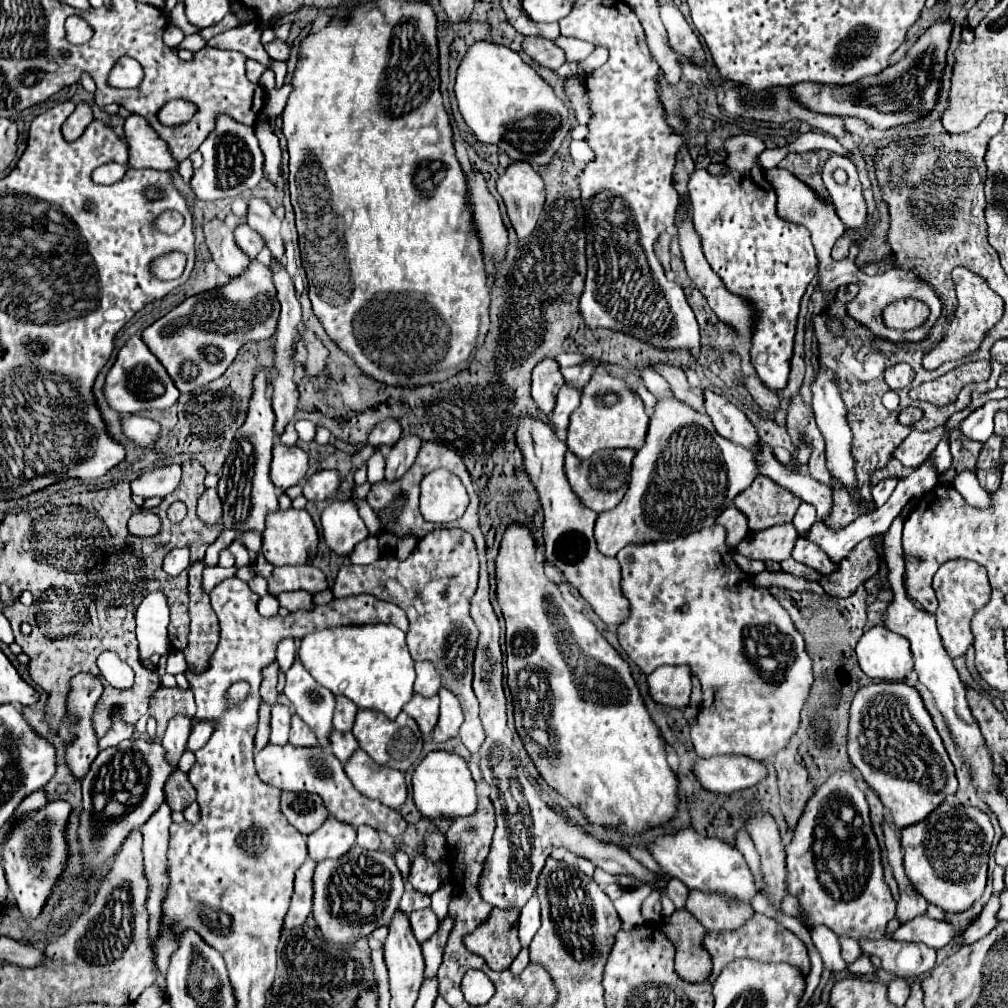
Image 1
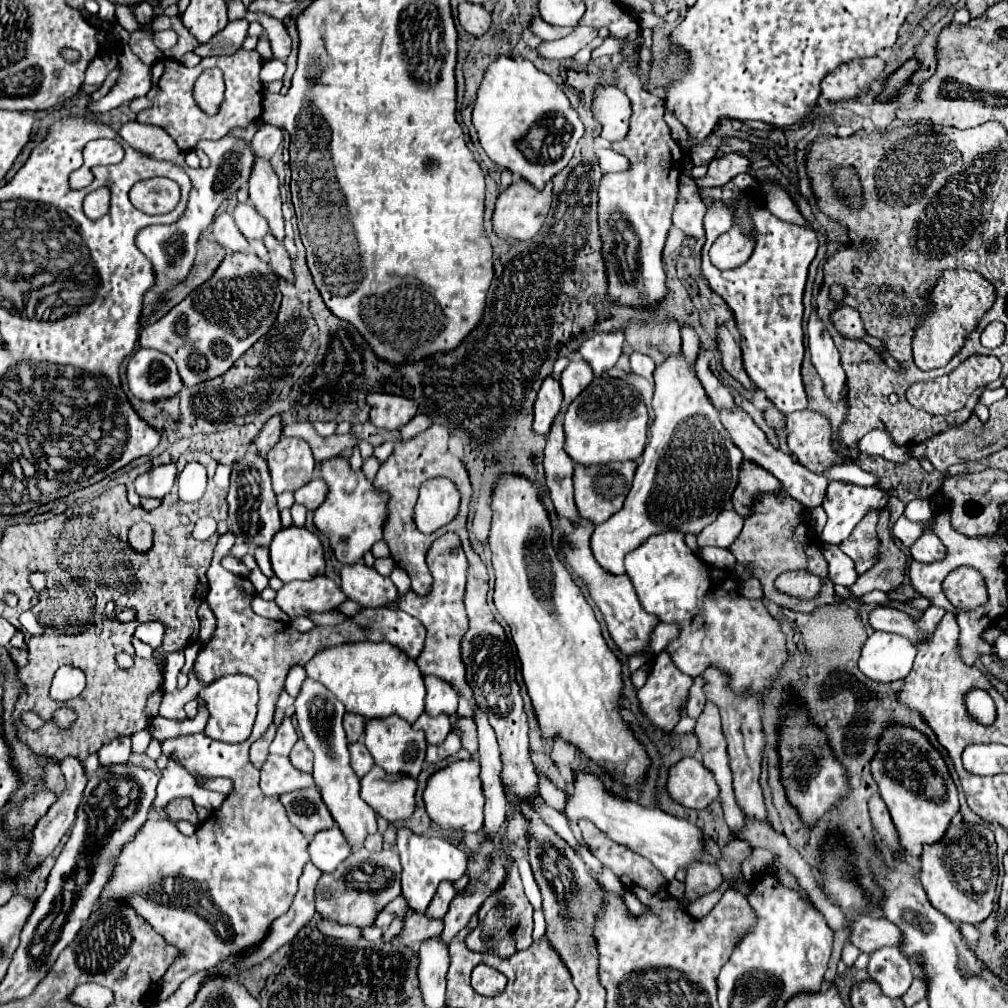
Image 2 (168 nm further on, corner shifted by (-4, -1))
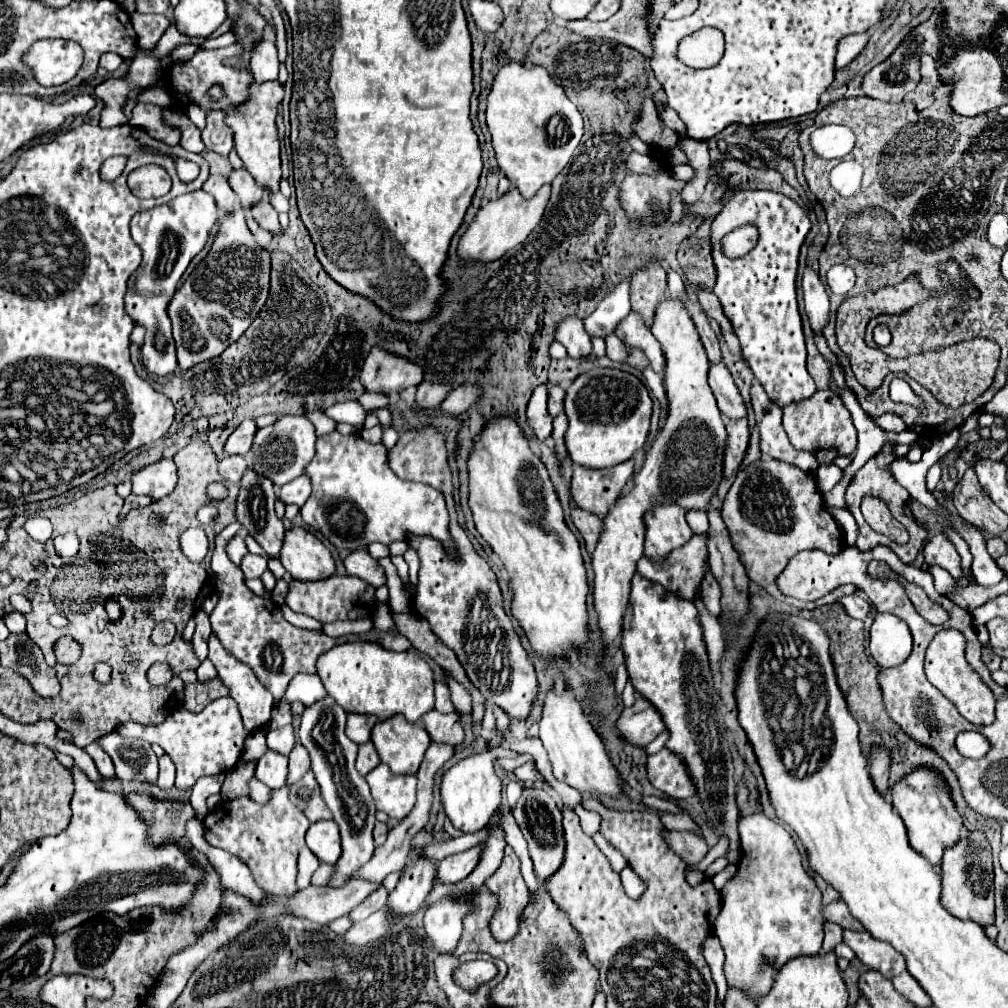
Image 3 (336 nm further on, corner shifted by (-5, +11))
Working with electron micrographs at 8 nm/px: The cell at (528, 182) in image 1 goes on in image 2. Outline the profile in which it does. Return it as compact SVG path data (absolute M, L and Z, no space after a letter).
M523 178L515 180L507 190L503 190L497 198L495 204L495 212L493 212L493 232L501 238L501 240L531 240L543 226L545 216L551 208L551 182L539 192L535 190L529 182L525 182Z

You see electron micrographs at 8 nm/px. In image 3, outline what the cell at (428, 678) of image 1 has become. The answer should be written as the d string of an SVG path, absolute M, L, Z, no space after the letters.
M442 680L442 682L436 682L436 704L434 708L438 712L452 712L452 702L450 702L450 690L448 690L448 684Z

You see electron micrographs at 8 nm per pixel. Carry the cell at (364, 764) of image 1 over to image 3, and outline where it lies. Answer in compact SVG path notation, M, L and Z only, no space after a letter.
M378 764L366 776L376 808L394 820L408 816L416 802L416 776L396 776L386 764Z

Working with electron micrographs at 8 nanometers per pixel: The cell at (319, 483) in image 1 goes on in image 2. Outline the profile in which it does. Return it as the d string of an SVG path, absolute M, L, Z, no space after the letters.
M313 478L309 484L301 486L295 492L295 502L303 504L307 510L315 510L319 506L319 502L323 502L327 496L327 486L323 480Z

